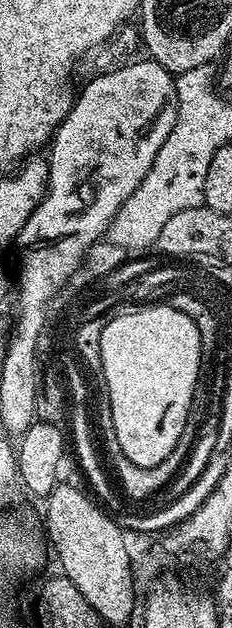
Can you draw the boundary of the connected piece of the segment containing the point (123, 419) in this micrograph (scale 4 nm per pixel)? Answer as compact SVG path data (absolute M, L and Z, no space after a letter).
M170 305L147 306L110 316L100 337L100 357L121 451L134 465L156 467L173 453L185 429L194 387L201 381L201 337L185 313Z

